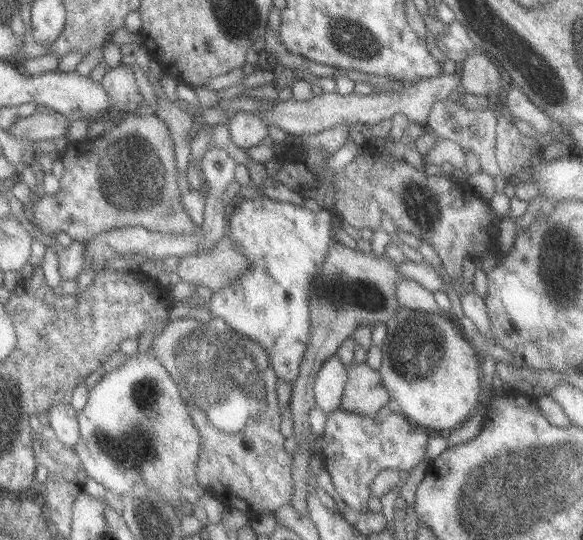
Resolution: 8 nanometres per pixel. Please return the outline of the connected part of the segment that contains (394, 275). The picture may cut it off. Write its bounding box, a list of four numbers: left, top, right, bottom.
[289,241,401,517]

